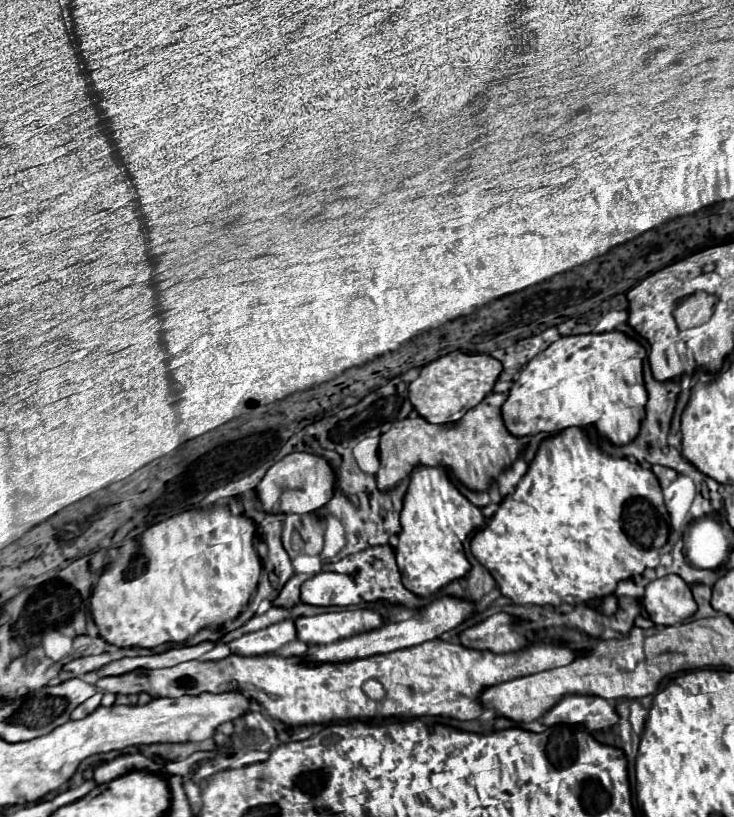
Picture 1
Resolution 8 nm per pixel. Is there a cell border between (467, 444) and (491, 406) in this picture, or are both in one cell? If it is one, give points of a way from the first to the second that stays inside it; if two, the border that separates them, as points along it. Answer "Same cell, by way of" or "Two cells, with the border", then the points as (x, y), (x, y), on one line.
Same cell, by way of (471, 420)

